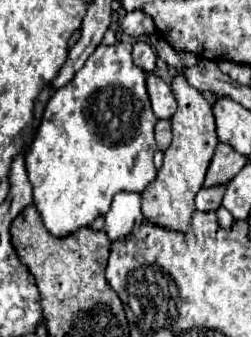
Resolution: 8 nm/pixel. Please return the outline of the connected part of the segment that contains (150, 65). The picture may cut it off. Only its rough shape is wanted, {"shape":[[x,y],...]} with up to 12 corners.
{"shape":[[136,42],[136,66],[146,72],[156,68],[156,52],[148,42]]}

